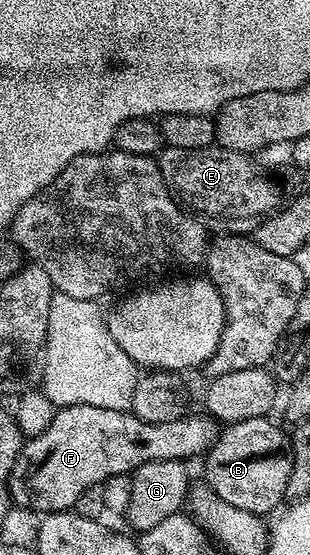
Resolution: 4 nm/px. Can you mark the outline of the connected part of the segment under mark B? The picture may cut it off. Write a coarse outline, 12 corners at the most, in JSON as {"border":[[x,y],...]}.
{"border":[[268,417],[226,425],[205,454],[206,487],[267,516],[292,472]]}

